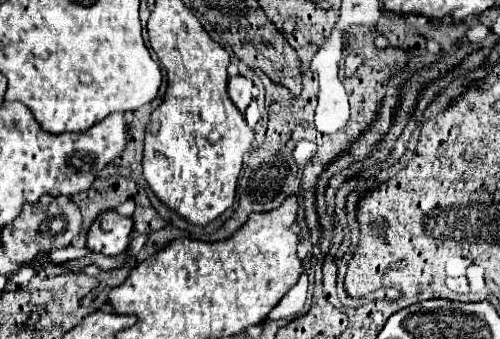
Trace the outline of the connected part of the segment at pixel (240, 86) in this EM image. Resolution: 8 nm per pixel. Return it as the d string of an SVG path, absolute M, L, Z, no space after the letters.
M233 76L229 78L229 96L233 100L233 104L245 112L247 106L251 104L251 88L253 88L253 82L249 78L243 78L243 76Z

